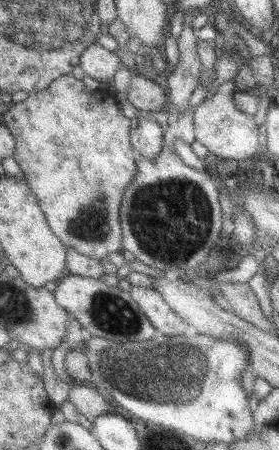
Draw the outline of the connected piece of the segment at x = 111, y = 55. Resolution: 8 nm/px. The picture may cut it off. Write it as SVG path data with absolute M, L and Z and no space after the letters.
M94 44L85 49L79 67L84 75L105 84L112 82L116 71L122 68L122 64L118 53L109 51L102 45Z

